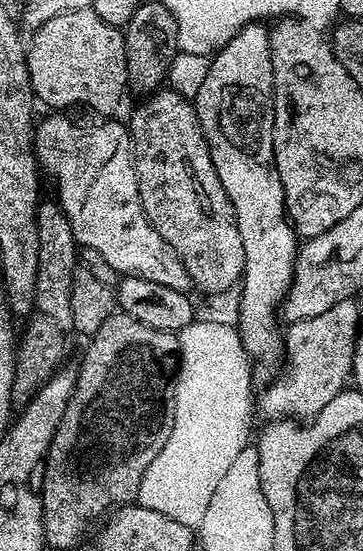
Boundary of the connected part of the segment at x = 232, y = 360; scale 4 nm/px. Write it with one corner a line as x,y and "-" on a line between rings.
197,318
194,319
192,324
181,329
179,333
179,367
175,373
175,387
173,390
175,410
173,411
171,434
163,446
163,450
159,450
159,454
155,454
155,460
151,462
151,466
147,466
137,487
135,497
137,504
158,511
166,515
167,518
173,518
194,530
200,529
203,514
207,514
207,506
211,506
211,494
215,494
215,489
219,487
219,481
227,475
227,469
231,466
231,462
235,462
235,458
239,458
242,448
246,447
247,444
245,431
249,428
249,394
253,390
253,372
249,369
251,367
249,355
246,354
244,346
241,345
241,333
232,323
229,324
224,324
221,320
201,320
201,318

